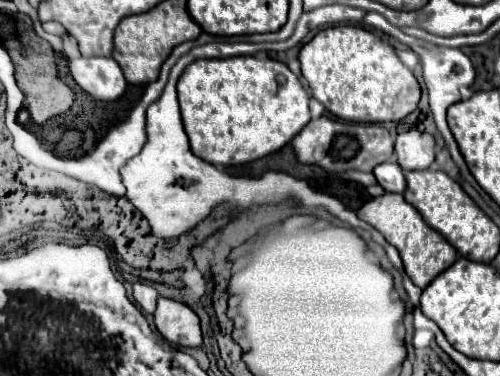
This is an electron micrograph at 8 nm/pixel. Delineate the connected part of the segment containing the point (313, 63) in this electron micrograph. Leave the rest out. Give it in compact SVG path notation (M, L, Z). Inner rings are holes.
M339 25L319 31L299 53L303 79L313 97L339 119L355 123L385 123L399 121L415 111L421 87L411 69L397 57L395 49L375 33Z

